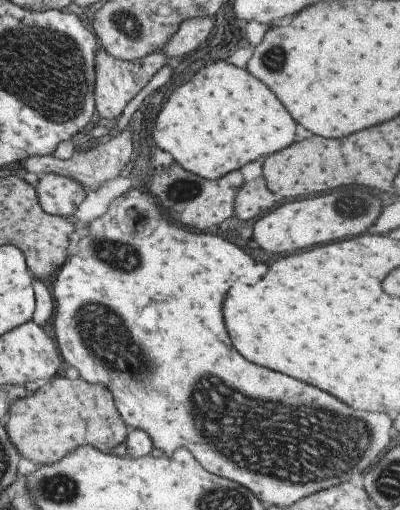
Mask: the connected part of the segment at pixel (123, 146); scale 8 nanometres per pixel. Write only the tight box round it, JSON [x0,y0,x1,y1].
[17,125,131,191]

